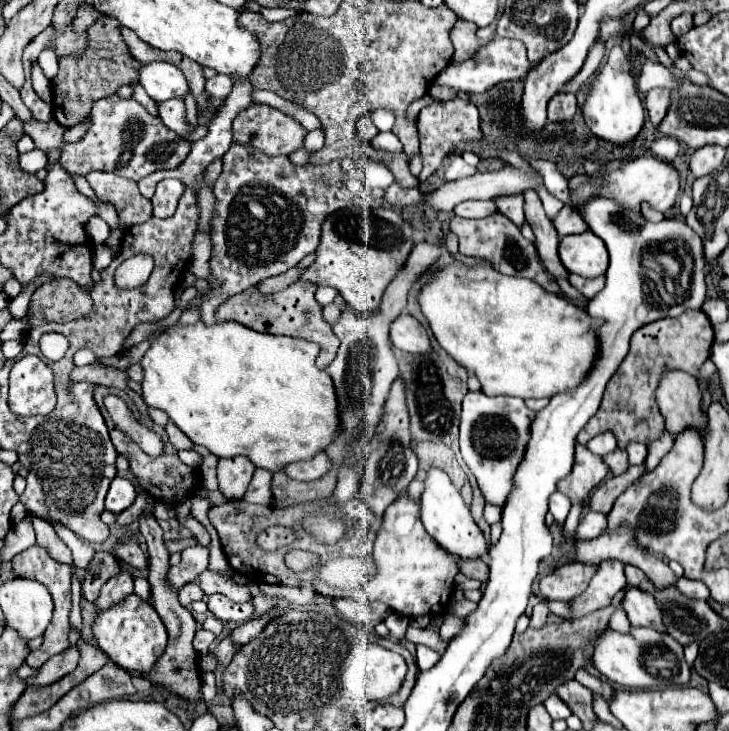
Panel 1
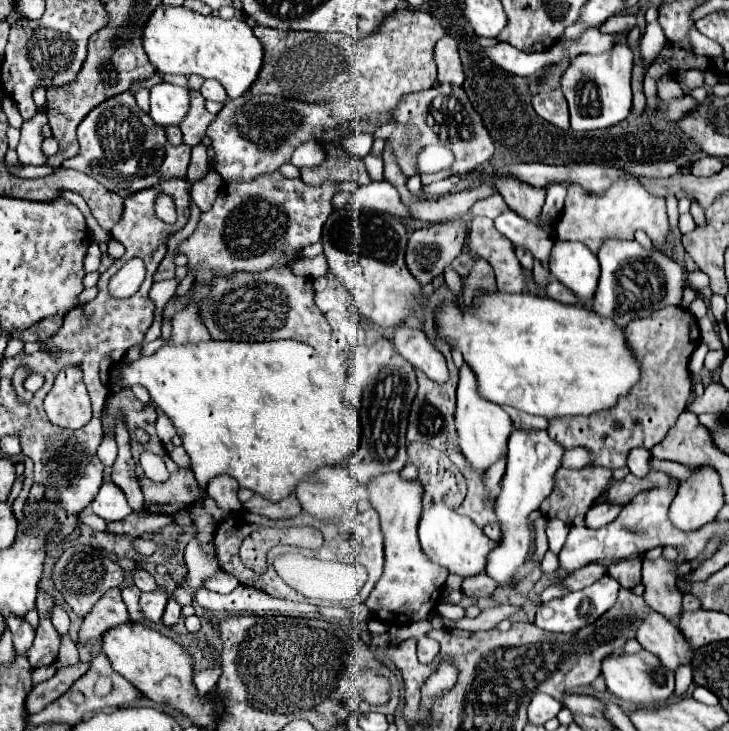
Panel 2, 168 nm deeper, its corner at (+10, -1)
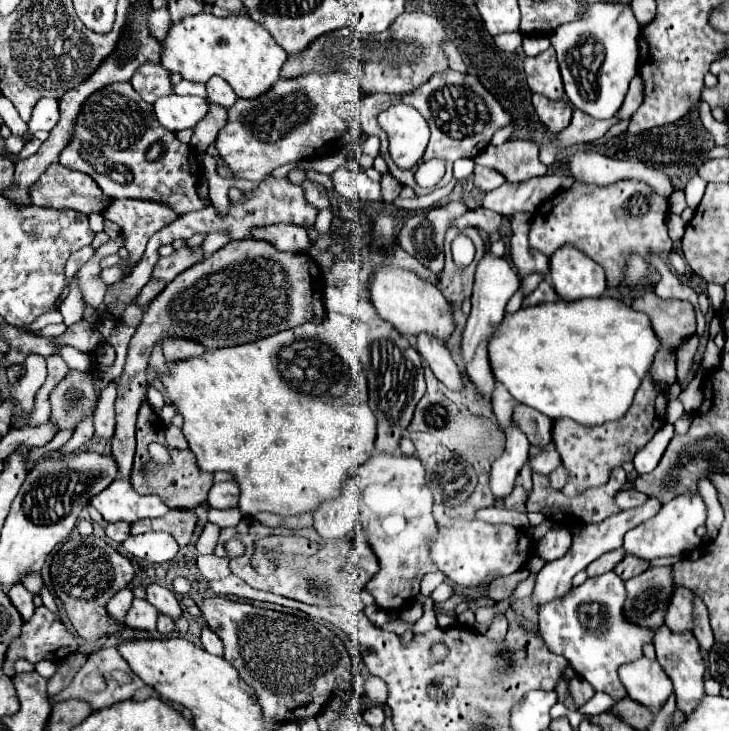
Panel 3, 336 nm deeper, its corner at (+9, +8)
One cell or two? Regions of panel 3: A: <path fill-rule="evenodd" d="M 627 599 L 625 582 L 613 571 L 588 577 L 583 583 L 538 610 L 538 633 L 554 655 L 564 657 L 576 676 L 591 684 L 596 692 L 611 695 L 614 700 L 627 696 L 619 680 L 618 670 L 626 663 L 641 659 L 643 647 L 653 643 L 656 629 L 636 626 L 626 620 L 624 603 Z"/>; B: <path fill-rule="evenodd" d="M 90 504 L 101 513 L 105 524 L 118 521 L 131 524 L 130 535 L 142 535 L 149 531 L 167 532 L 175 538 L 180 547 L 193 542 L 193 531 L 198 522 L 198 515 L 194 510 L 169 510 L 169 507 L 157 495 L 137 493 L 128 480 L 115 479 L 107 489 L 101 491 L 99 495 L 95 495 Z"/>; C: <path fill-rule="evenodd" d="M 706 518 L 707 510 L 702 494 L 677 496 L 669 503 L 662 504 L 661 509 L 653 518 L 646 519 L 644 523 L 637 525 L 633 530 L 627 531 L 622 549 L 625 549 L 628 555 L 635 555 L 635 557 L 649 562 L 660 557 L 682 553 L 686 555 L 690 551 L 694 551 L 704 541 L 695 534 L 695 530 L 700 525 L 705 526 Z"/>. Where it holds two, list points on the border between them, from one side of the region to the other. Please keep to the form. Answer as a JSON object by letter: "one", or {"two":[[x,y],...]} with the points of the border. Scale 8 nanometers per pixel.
{"A":"one","B":{"two":[[169,511],[158,517],[139,518],[131,524]]},"C":"one"}

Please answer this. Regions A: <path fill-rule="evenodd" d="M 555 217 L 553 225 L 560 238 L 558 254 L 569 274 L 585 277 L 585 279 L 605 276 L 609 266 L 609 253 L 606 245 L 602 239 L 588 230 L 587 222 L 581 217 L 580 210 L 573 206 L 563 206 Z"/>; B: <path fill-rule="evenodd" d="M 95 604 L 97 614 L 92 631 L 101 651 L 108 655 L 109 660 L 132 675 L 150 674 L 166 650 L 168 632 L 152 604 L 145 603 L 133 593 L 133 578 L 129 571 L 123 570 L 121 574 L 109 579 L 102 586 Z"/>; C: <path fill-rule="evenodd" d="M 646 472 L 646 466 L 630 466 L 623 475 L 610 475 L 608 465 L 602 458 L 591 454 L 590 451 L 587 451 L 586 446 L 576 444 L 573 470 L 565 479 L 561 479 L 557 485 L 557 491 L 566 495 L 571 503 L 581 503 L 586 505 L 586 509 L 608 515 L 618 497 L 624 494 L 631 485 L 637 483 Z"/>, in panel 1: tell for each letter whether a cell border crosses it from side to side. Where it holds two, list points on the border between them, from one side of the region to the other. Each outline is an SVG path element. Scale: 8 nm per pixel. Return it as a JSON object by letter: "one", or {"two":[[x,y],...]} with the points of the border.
{"A":{"two":[[587,230],[579,233],[565,234],[560,238]]},"B":{"two":[[132,593],[119,603],[107,609],[97,611]]},"C":{"two":[[609,474],[590,493],[586,504]]}}

